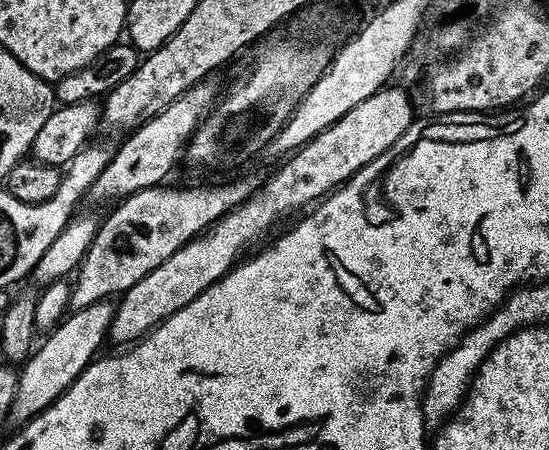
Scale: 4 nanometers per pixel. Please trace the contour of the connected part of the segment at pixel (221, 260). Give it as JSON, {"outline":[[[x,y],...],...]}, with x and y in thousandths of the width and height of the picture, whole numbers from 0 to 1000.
{"outline":[[[707,189],[679,216],[665,216],[658,233],[643,233],[628,260],[616,264],[605,282],[594,282],[521,358],[510,360],[515,364],[508,380],[488,398],[481,396],[441,456],[419,469],[408,487],[397,487],[372,520],[322,553],[308,580],[293,580],[279,607],[264,607],[264,616],[257,616],[242,642],[226,647],[209,682],[209,704],[199,738],[200,760],[224,762],[217,767],[251,762],[277,727],[337,687],[344,669],[373,651],[373,642],[406,618],[430,591],[437,573],[435,558],[468,538],[506,487],[519,484],[528,469],[550,471],[561,456],[587,444],[597,429],[641,398],[665,367],[672,367],[672,358],[694,349],[694,340],[714,327],[752,271],[749,220],[719,191]]]}

